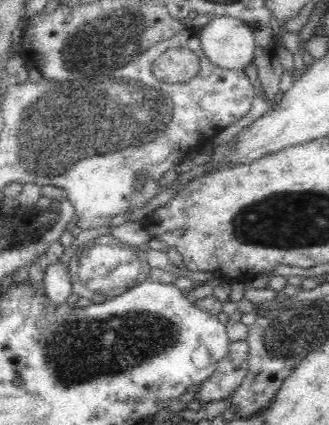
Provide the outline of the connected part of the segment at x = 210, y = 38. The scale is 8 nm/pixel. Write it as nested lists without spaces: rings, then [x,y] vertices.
[[[218,16],[210,19],[200,31],[200,48],[211,65],[219,69],[245,70],[253,63],[257,46],[246,22]]]

